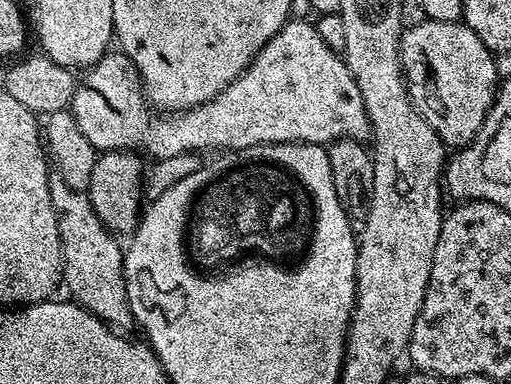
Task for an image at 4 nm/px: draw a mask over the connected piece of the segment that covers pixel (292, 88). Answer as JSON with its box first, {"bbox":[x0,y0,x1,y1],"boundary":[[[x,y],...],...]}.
{"bbox":[68,21,371,160],"boundary":[[[287,21],[286,25],[280,28],[280,32],[276,36],[272,36],[272,40],[268,40],[268,44],[264,44],[262,51],[250,62],[250,67],[239,78],[232,80],[232,84],[228,84],[228,88],[224,88],[212,100],[208,100],[199,106],[193,106],[191,110],[181,112],[159,112],[155,110],[146,100],[146,92],[142,89],[142,81],[136,72],[134,62],[128,60],[128,56],[121,52],[107,52],[96,65],[89,67],[85,71],[86,86],[79,85],[75,89],[68,109],[73,114],[76,124],[80,124],[80,132],[84,132],[84,136],[88,136],[88,141],[94,145],[95,150],[99,152],[108,150],[141,152],[143,155],[151,154],[151,159],[154,160],[167,158],[168,156],[180,156],[181,154],[207,152],[206,150],[214,150],[210,152],[243,150],[244,148],[263,146],[264,144],[276,144],[277,142],[314,142],[317,146],[326,146],[329,143],[335,142],[337,138],[369,139],[371,137],[370,121],[364,108],[364,96],[360,96],[360,88],[348,68],[345,57],[339,51],[328,48],[328,44],[324,44],[324,40],[320,40],[320,32],[318,31],[317,25],[310,23],[309,26],[306,22],[294,21]]]}

